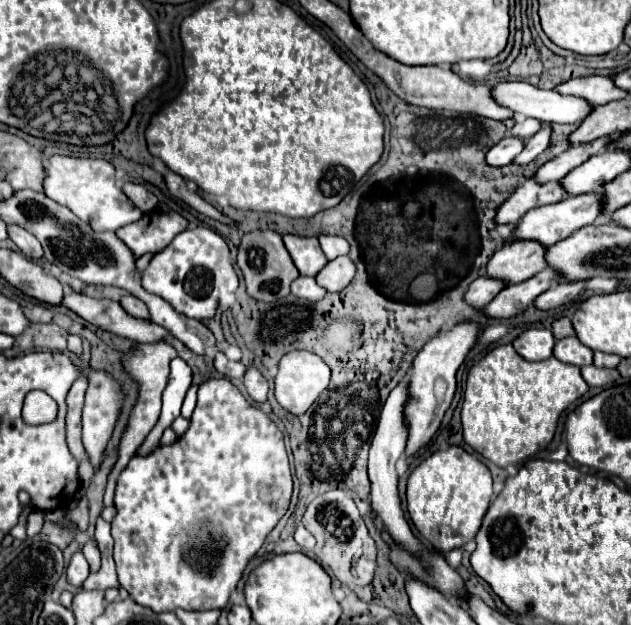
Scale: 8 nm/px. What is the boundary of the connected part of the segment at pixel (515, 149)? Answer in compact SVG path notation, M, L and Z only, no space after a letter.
M506 136L504 140L500 140L496 146L492 146L486 152L486 164L490 166L506 166L514 160L514 156L518 156L524 148L522 140L516 140L514 136Z

